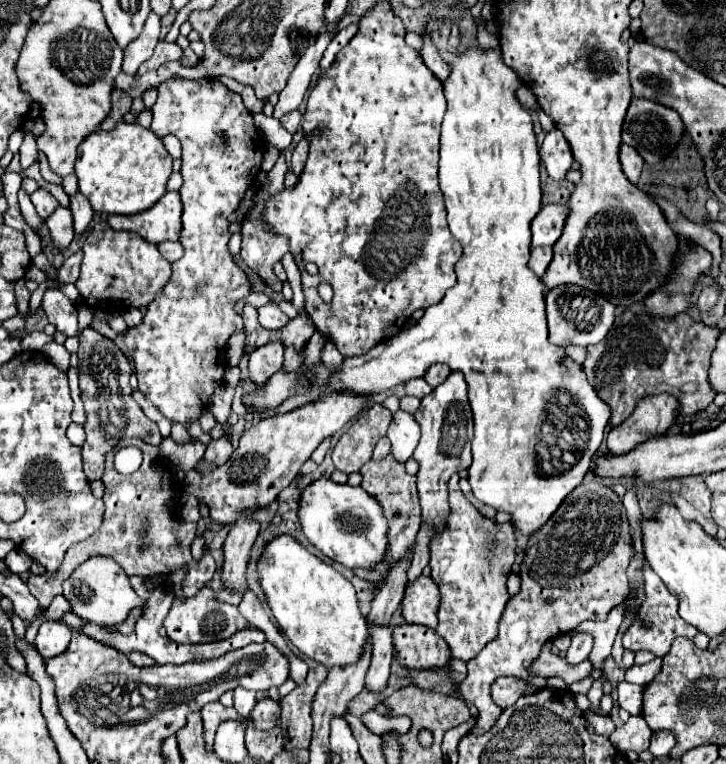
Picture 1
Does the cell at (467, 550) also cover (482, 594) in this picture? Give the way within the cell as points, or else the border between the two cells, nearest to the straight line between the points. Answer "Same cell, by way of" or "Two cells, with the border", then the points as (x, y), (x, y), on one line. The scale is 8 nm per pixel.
Same cell, by way of (475, 572)

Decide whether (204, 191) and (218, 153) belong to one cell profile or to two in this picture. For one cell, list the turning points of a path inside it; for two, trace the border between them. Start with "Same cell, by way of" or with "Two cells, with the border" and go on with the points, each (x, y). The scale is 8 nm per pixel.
Same cell, by way of (215, 186)

